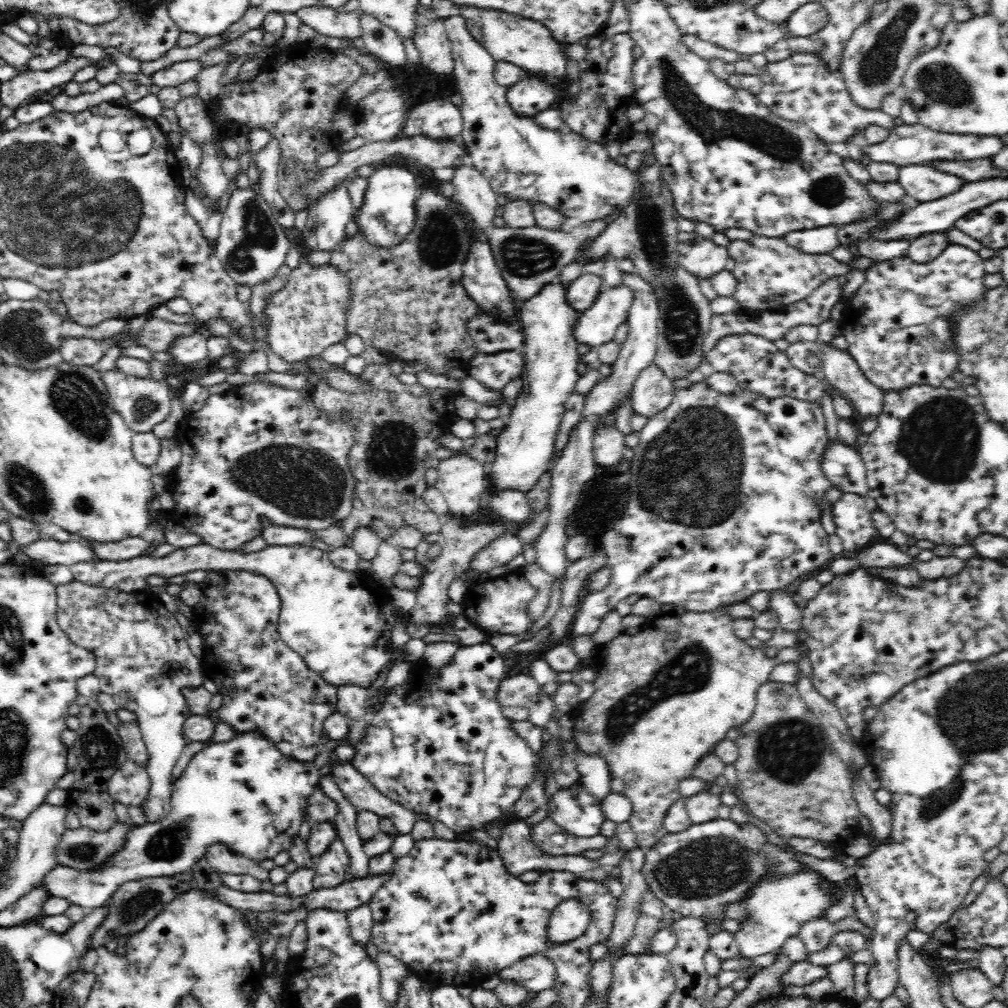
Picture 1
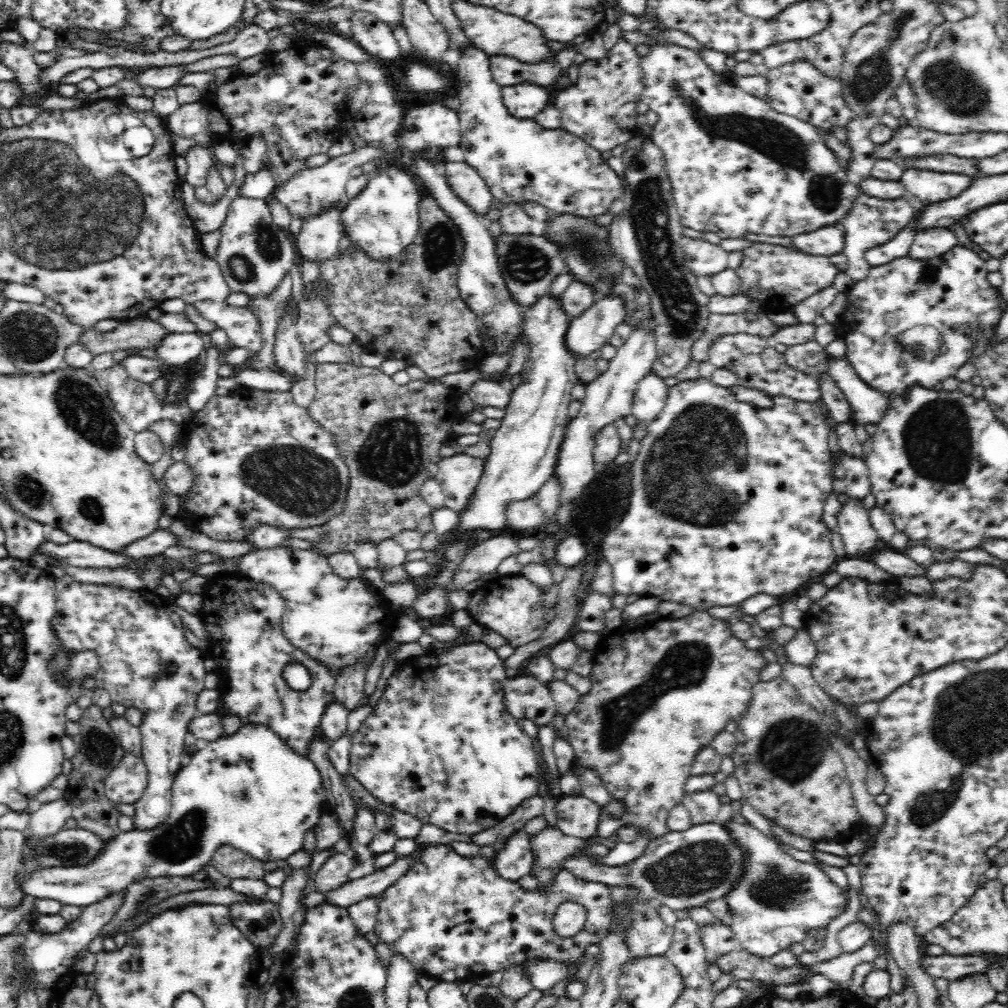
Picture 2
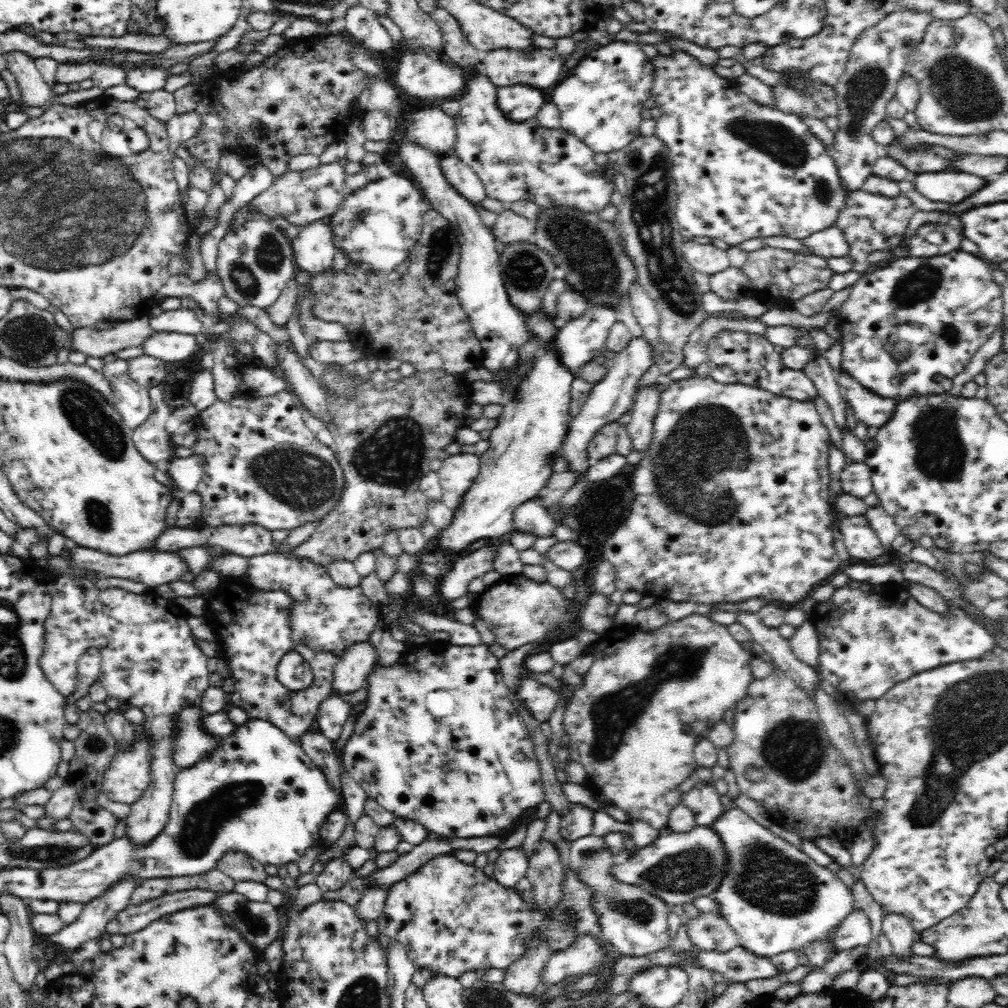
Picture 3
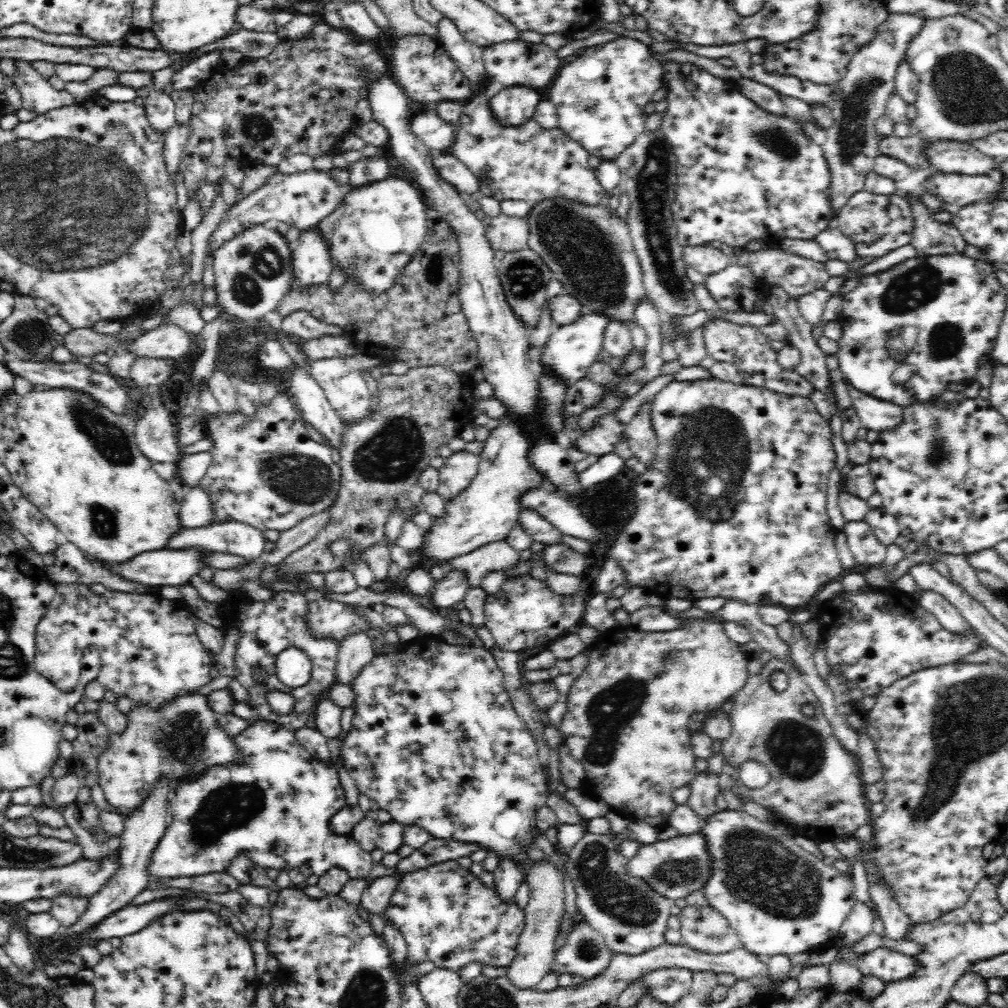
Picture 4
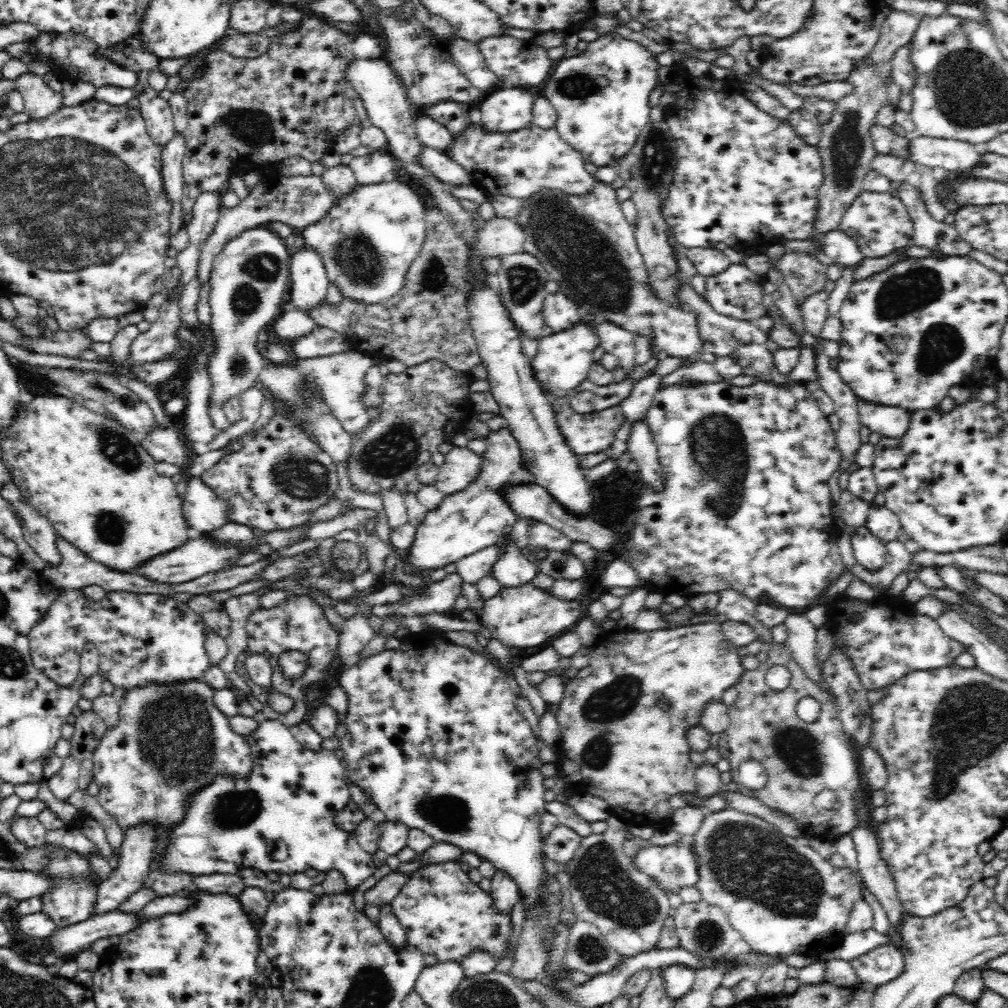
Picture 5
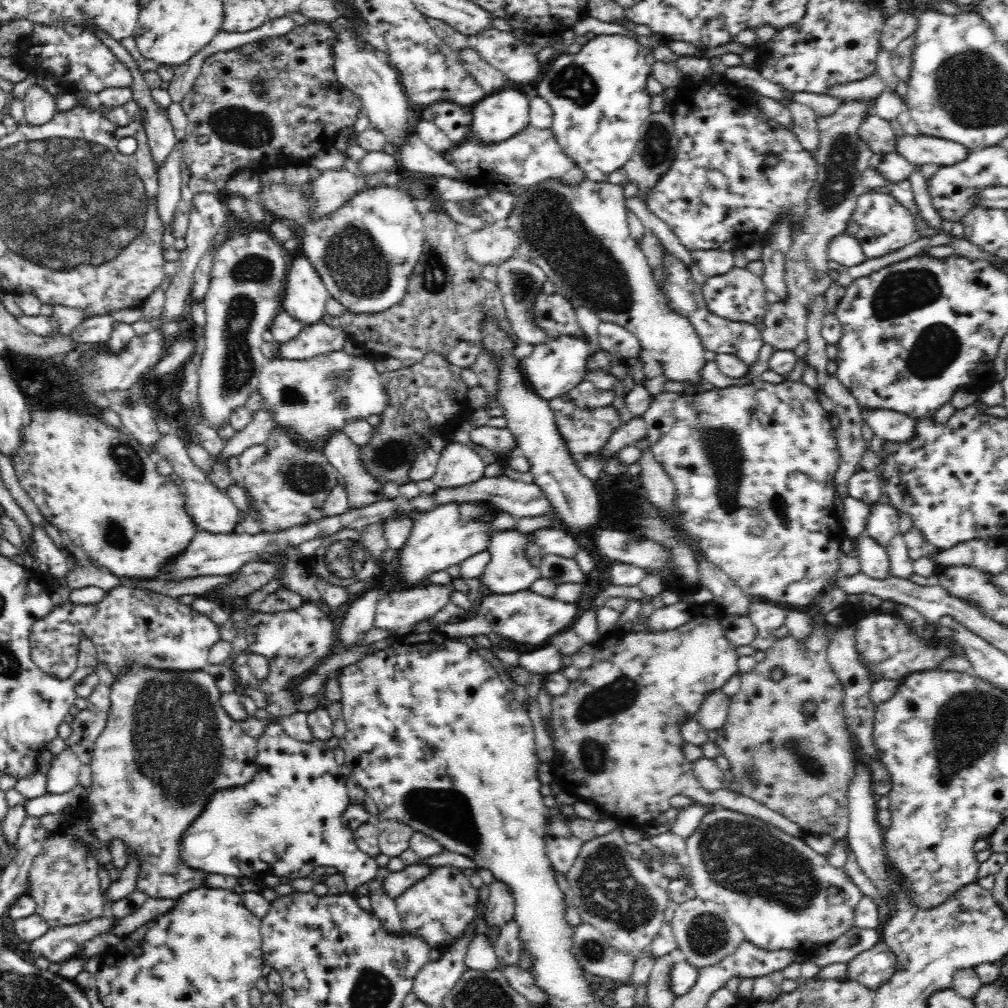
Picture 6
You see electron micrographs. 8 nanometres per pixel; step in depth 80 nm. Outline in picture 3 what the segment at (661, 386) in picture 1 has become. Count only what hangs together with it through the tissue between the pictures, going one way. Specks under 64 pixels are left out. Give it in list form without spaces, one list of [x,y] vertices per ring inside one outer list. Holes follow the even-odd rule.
[[[654,385],[642,388],[635,395],[632,417],[626,425],[634,451],[640,454],[650,450],[653,440],[653,420],[659,408],[660,394]]]

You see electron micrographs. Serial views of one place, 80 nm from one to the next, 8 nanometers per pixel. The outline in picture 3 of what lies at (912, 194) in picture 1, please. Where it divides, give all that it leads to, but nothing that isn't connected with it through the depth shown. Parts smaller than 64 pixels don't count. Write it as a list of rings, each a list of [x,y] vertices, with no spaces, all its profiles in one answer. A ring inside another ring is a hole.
[[[956,171],[920,173],[914,180],[922,196],[934,202],[957,205],[979,191],[988,181],[979,176]]]

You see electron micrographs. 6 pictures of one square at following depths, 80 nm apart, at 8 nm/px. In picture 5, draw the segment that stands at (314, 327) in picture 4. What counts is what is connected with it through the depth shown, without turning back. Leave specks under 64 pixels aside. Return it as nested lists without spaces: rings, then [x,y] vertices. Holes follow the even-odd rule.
[[[286,308],[274,322],[272,322],[269,332],[274,340],[294,340],[308,334],[317,324],[308,313],[298,311],[298,309]]]

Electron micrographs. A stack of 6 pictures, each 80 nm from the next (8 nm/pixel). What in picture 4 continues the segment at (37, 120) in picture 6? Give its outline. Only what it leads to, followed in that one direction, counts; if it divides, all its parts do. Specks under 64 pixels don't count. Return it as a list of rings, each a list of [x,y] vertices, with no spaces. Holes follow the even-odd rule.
[[[18,60],[16,62],[20,68],[12,79],[21,94],[23,108],[32,110],[36,115],[44,115],[49,110],[75,103],[72,94],[64,89],[54,89],[29,63]]]

